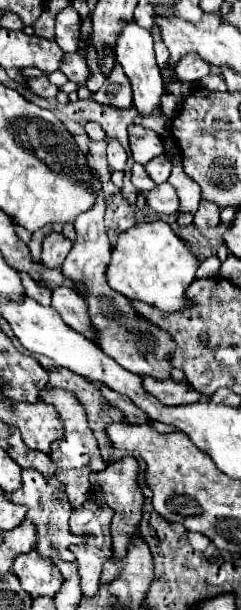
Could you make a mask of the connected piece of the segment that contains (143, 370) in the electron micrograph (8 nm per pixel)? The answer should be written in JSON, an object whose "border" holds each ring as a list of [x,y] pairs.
{"border":[[[91,178],[87,184],[89,184],[89,190],[95,194],[95,204],[87,212],[79,214],[73,222],[77,238],[69,256],[63,262],[63,274],[71,276],[71,280],[83,280],[87,284],[85,302],[89,306],[89,316],[97,332],[99,348],[107,356],[119,362],[125,370],[135,372],[139,376],[169,378],[169,370],[171,370],[169,354],[173,352],[173,338],[167,336],[167,332],[163,332],[161,328],[147,324],[147,320],[139,320],[139,316],[135,316],[135,310],[131,308],[131,302],[125,296],[119,296],[119,292],[115,292],[107,284],[105,270],[111,258],[111,244],[109,244],[109,238],[105,234],[105,224],[103,224],[105,202],[99,196],[101,182],[97,178]]]}

